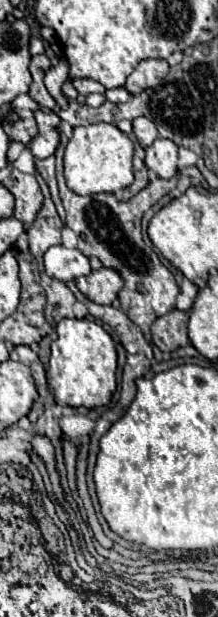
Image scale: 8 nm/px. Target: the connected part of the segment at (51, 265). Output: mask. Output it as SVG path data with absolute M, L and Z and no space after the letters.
M55 245L45 253L45 271L49 277L69 281L81 275L89 275L91 265L89 259L79 249L67 249L63 245Z

